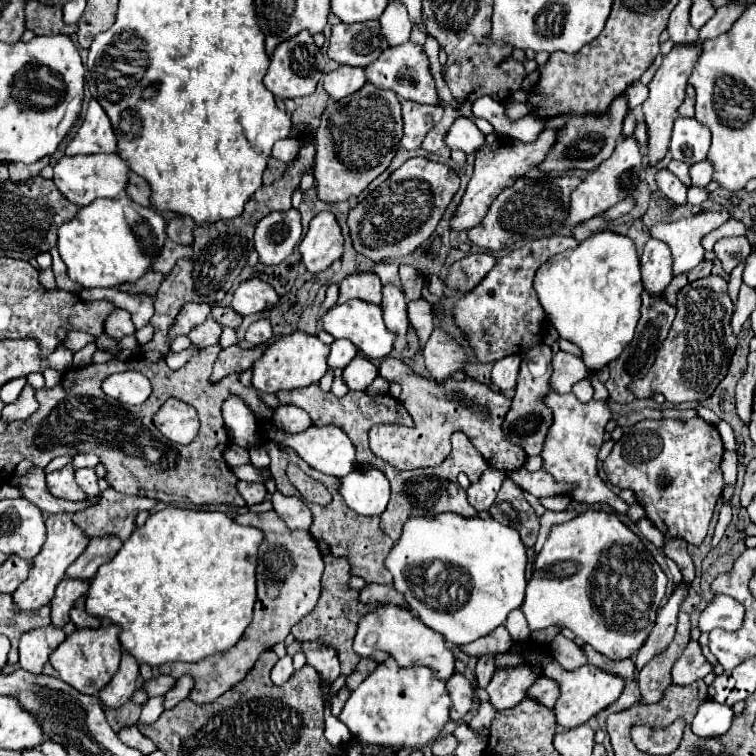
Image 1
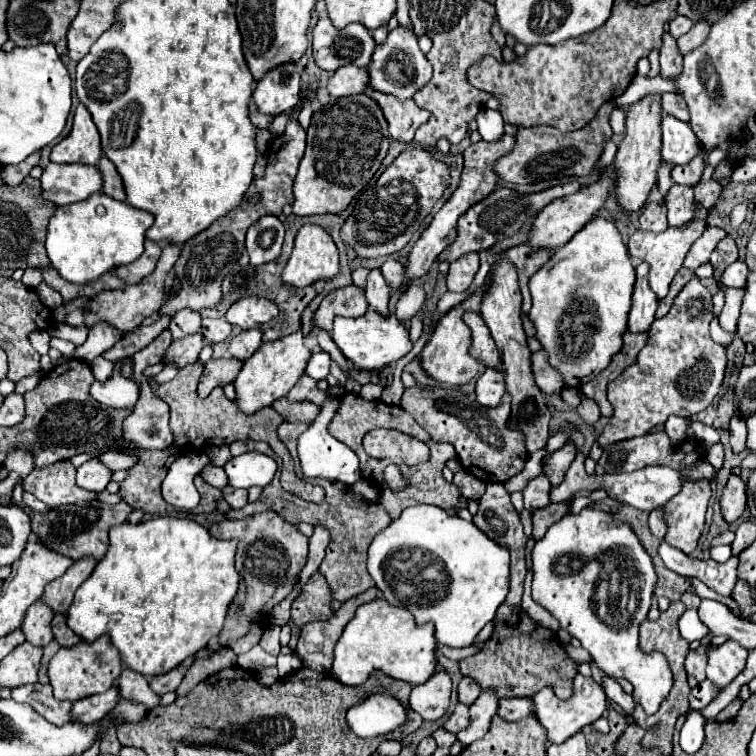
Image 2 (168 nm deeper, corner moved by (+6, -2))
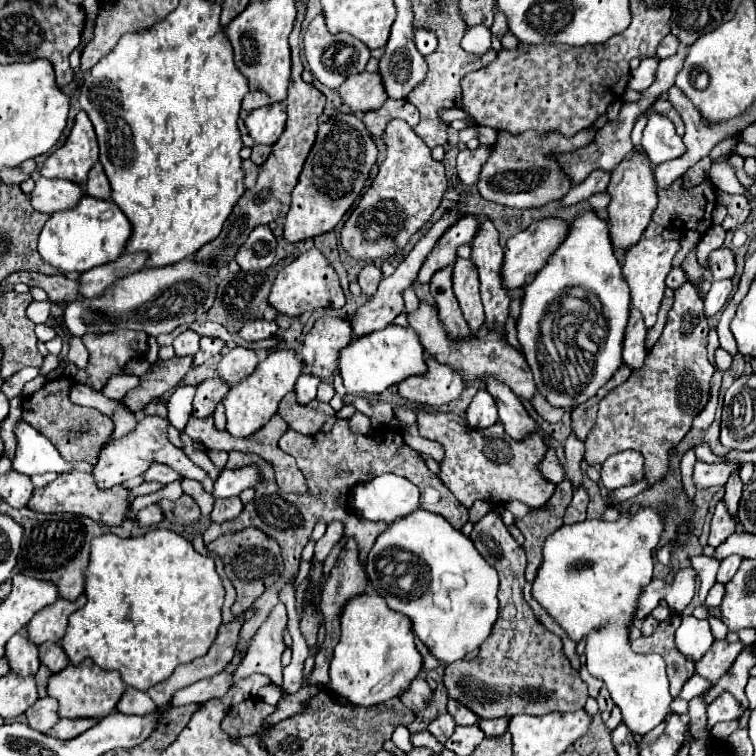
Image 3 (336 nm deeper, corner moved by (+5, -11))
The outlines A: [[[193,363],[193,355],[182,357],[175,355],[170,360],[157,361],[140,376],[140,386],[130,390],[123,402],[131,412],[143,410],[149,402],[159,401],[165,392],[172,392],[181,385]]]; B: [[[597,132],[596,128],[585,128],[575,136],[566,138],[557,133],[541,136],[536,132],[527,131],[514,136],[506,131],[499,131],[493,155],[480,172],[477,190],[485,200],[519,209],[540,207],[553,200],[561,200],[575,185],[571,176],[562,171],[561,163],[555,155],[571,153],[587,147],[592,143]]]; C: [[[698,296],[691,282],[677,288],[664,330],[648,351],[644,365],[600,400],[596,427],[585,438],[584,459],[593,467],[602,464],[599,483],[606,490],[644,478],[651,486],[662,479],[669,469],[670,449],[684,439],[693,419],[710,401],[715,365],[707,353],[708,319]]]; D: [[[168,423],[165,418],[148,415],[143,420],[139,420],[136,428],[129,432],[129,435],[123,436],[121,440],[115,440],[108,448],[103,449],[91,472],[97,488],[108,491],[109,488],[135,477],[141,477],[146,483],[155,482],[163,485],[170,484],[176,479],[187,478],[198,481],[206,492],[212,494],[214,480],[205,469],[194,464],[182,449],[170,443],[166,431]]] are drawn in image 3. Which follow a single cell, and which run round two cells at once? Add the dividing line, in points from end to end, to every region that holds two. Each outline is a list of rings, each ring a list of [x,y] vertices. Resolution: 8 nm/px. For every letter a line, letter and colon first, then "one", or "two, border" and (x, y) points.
A: one
B: one
C: two, border (601, 463), (618, 451), (629, 448), (636, 449), (643, 456), (645, 477)
D: two, border (141, 476), (156, 461), (170, 465), (183, 477)

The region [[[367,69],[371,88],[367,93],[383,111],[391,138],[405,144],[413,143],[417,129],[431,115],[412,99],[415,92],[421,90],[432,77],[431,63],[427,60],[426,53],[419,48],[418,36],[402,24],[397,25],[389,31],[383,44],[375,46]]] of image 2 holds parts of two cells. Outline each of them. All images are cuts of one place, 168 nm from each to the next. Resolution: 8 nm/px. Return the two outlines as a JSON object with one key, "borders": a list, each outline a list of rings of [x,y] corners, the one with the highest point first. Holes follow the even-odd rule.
{"borders":[[[[402,24],[389,31],[383,44],[375,46],[367,69],[370,88],[394,95],[399,101],[412,98],[415,92],[421,90],[432,77],[431,63],[427,60],[426,53],[419,48],[418,36]]],[[[372,89],[367,93],[383,111],[391,138],[413,143],[417,129],[429,120],[431,113],[416,105],[412,98],[399,101],[394,95]]]]}

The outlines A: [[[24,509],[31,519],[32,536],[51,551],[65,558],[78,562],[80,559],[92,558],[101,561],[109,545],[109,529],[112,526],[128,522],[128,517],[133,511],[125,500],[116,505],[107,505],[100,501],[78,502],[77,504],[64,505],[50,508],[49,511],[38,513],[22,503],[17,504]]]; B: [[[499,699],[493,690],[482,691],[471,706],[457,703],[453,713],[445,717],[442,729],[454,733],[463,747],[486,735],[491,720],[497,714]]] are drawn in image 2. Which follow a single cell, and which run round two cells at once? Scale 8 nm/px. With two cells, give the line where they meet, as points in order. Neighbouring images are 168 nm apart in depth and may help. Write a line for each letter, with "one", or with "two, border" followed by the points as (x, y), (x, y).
A: one
B: two, border (469, 706), (468, 725), (455, 733)

